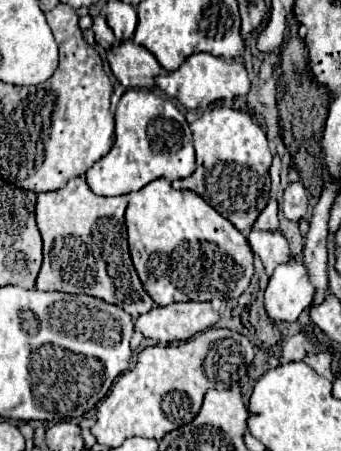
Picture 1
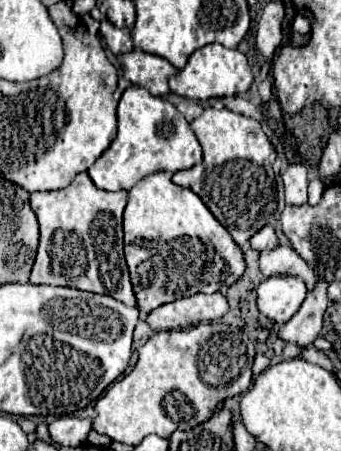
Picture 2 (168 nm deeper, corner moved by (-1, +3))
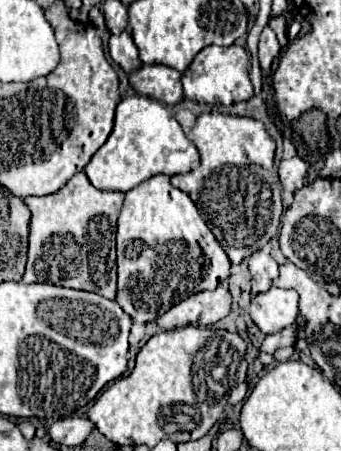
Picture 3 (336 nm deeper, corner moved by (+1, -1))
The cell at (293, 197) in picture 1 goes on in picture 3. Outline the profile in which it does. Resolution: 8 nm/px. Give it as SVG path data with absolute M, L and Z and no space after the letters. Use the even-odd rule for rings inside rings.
M296 155L292 159L282 159L280 167L278 167L278 175L280 175L280 183L286 191L294 193L300 187L304 187L304 177L306 177L306 163Z

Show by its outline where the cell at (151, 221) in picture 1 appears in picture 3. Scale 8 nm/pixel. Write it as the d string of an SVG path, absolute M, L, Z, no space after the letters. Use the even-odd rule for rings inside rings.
M154 175L126 193L116 231L116 265L118 265L118 291L116 303L130 315L134 323L150 323L156 317L164 315L170 307L184 301L186 297L204 291L216 289L222 279L230 275L230 261L216 243L208 225L200 219L196 205L188 195L176 187L172 187L168 175Z

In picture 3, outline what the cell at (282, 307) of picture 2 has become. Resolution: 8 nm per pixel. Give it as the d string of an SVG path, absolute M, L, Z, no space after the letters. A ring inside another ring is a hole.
M272 287L250 303L250 317L264 335L290 327L298 317L298 295L292 289Z

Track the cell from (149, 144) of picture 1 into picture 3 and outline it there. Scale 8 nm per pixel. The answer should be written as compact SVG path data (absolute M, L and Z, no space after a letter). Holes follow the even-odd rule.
M132 95L116 107L114 129L108 141L92 155L92 159L84 167L84 173L96 189L126 193L158 173L172 177L178 173L188 173L198 165L200 153L184 135L174 115L156 99Z

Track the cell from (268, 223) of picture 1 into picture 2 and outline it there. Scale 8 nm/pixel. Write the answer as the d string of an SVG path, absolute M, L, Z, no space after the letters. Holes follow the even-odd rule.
M266 223L256 235L252 235L250 245L252 245L252 249L256 249L256 251L276 247L276 245L278 245L278 237L276 237L276 233L274 233L272 223Z

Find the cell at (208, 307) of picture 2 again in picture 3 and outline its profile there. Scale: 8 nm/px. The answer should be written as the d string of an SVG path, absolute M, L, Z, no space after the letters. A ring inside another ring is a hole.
M220 284L214 291L200 291L174 305L170 311L156 319L156 325L160 329L176 329L182 325L206 327L224 319L230 313L230 305L232 295Z

